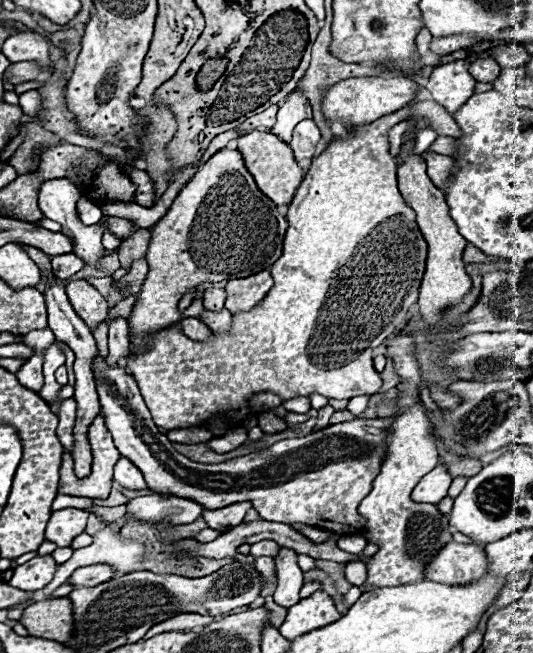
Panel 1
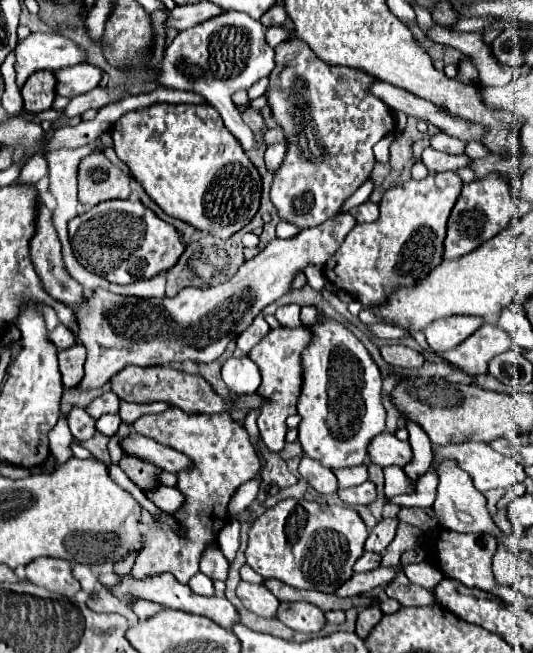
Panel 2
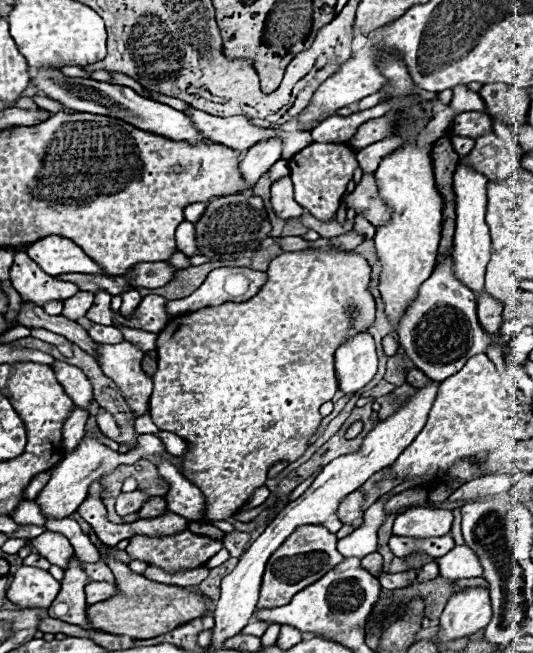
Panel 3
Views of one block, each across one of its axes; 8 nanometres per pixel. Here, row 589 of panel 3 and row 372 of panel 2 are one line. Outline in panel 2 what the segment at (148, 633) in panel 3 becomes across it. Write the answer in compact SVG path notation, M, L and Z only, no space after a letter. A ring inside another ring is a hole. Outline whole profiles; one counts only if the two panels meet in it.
M126 366L122 368L118 374L114 374L112 378L112 390L118 394L118 398L128 400L128 402L136 402L136 404L144 404L144 402L154 402L154 400L162 400L162 402L170 402L172 406L178 406L186 412L196 412L196 414L218 414L218 412L228 412L234 420L240 420L246 416L248 408L258 408L260 400L256 394L250 398L236 398L234 402L224 402L212 388L208 382L204 382L204 378L198 378L198 374L186 374L180 370L174 370L170 366L148 366L148 368L140 368L140 366Z

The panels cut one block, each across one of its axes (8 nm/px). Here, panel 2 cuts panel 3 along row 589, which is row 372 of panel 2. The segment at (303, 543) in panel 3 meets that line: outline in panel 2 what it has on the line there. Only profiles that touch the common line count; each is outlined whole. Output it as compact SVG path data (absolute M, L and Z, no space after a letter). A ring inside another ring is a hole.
M300 326L300 328L278 328L270 330L254 350L250 350L250 358L258 364L262 372L262 384L258 388L258 396L262 398L260 406L260 416L258 416L258 430L260 436L270 452L280 452L284 448L284 436L286 436L286 418L290 414L296 414L296 402L302 392L302 352L310 346L314 334L310 328Z

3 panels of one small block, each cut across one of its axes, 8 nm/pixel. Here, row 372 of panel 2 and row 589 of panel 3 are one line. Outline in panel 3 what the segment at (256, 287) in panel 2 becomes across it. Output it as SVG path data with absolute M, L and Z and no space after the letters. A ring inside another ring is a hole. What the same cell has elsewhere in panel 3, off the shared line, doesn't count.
M90 582L90 584L86 584L86 604L92 606L94 602L102 602L102 600L110 598L114 592L116 592L116 584Z

